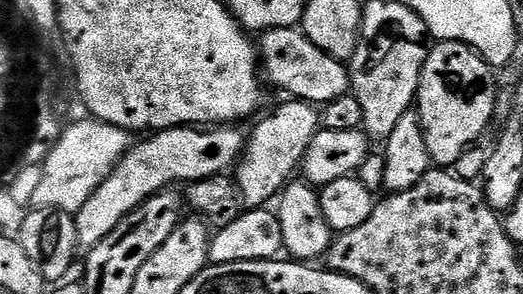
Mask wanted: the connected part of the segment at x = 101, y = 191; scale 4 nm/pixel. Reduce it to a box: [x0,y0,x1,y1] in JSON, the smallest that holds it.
[73,124,245,249]

